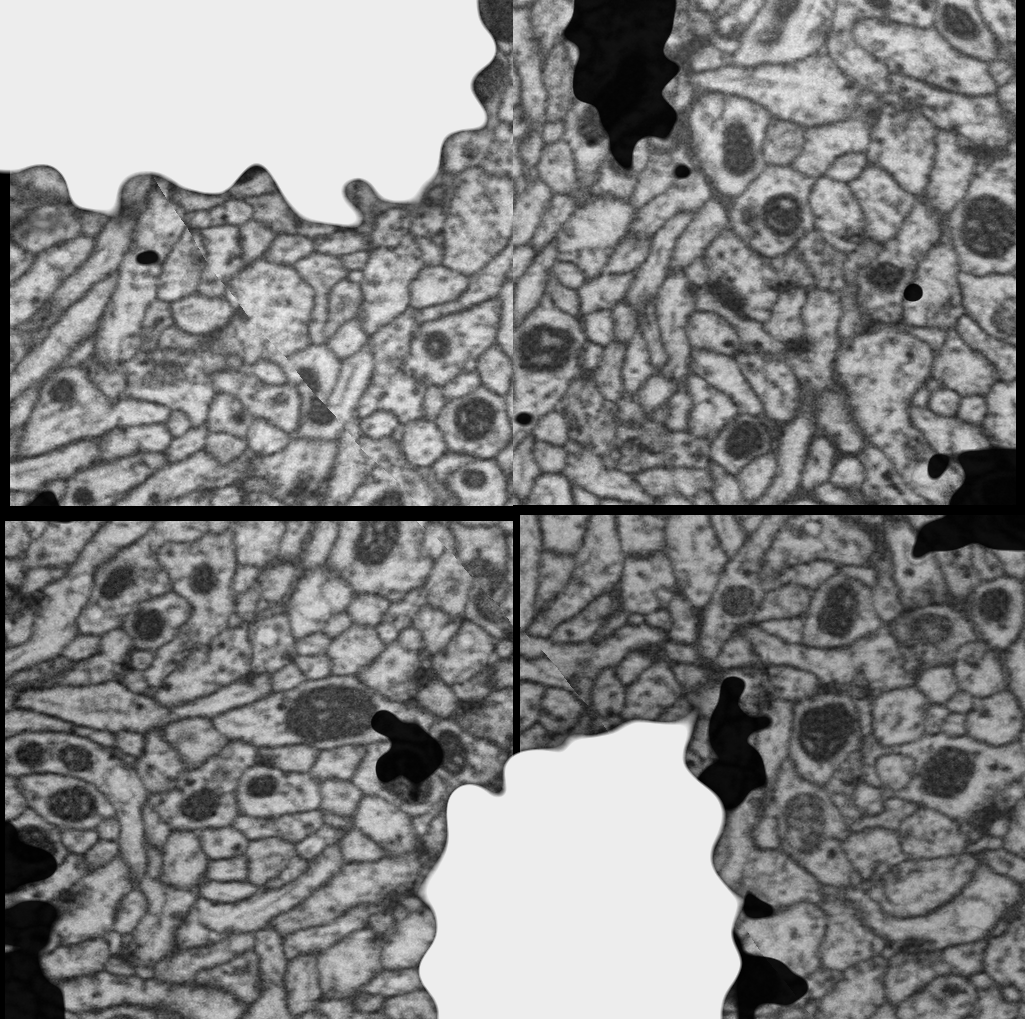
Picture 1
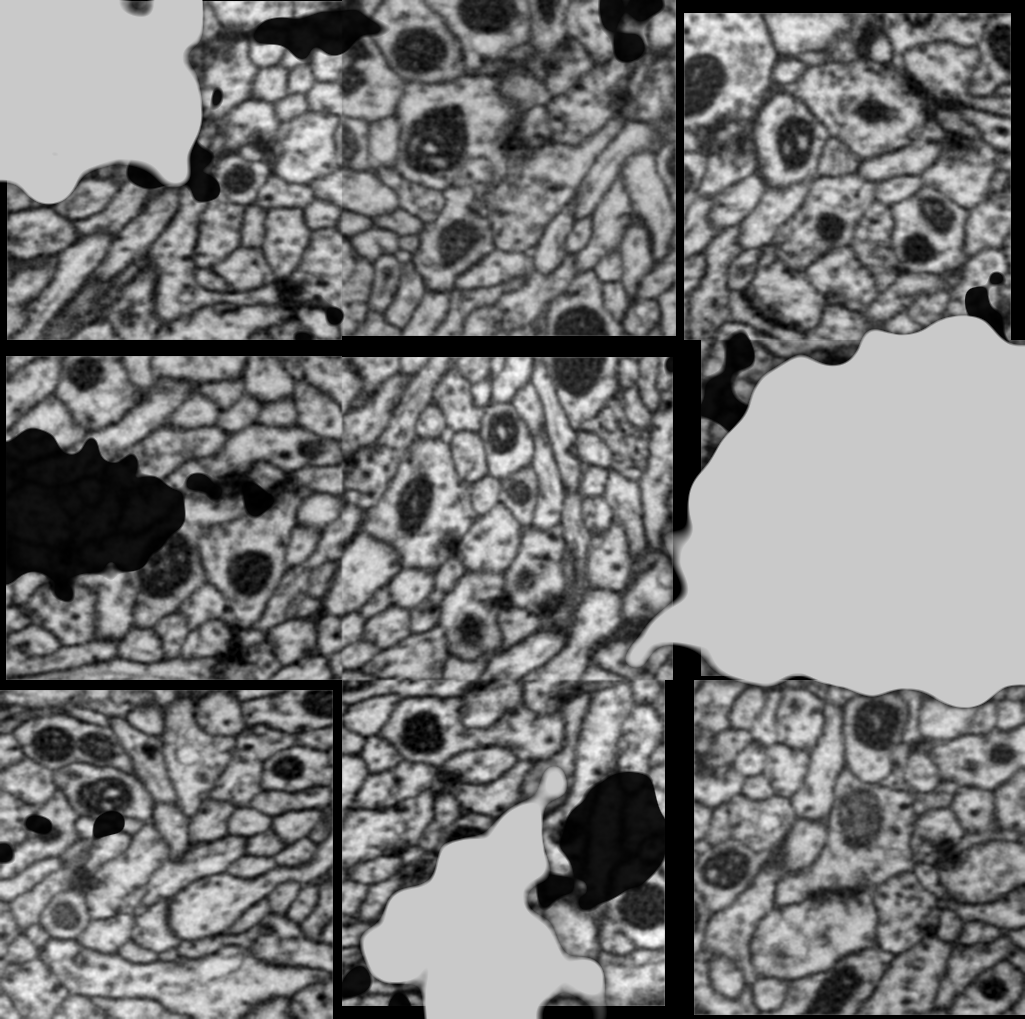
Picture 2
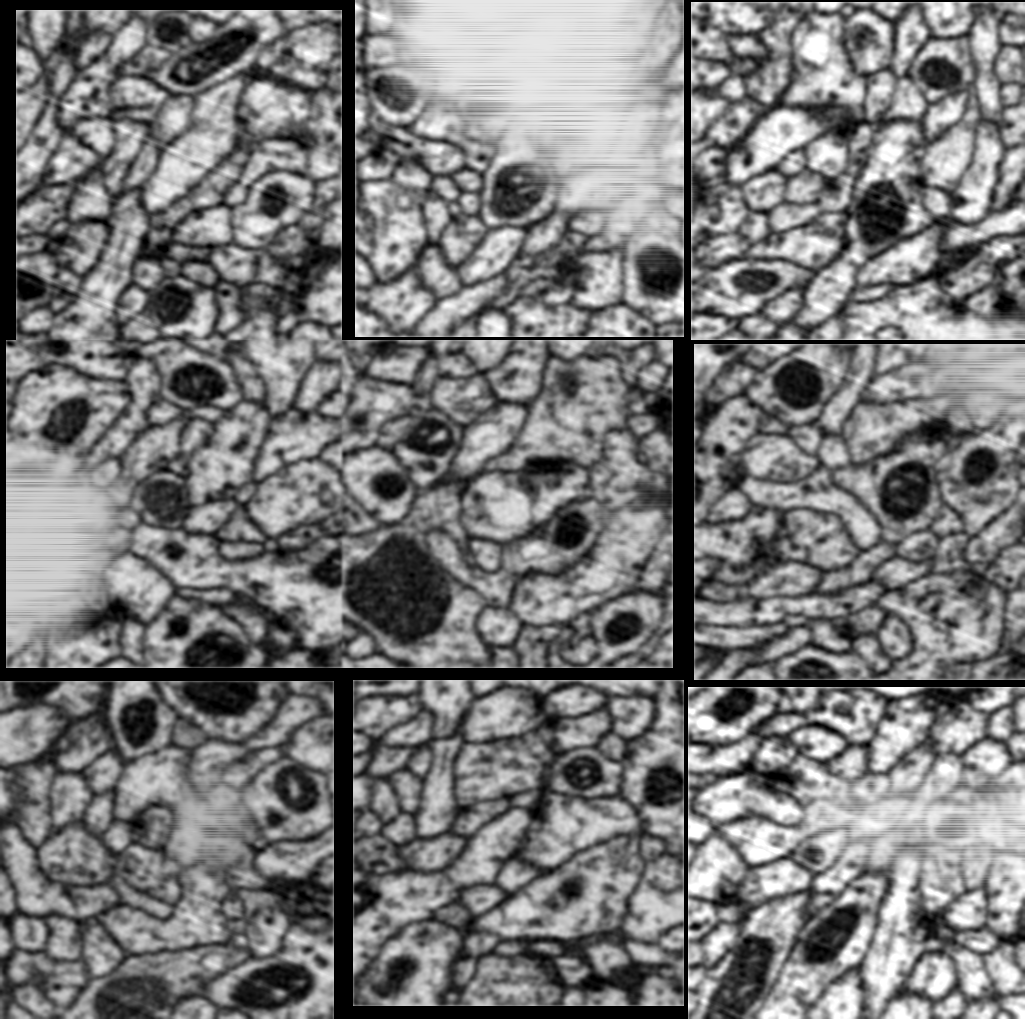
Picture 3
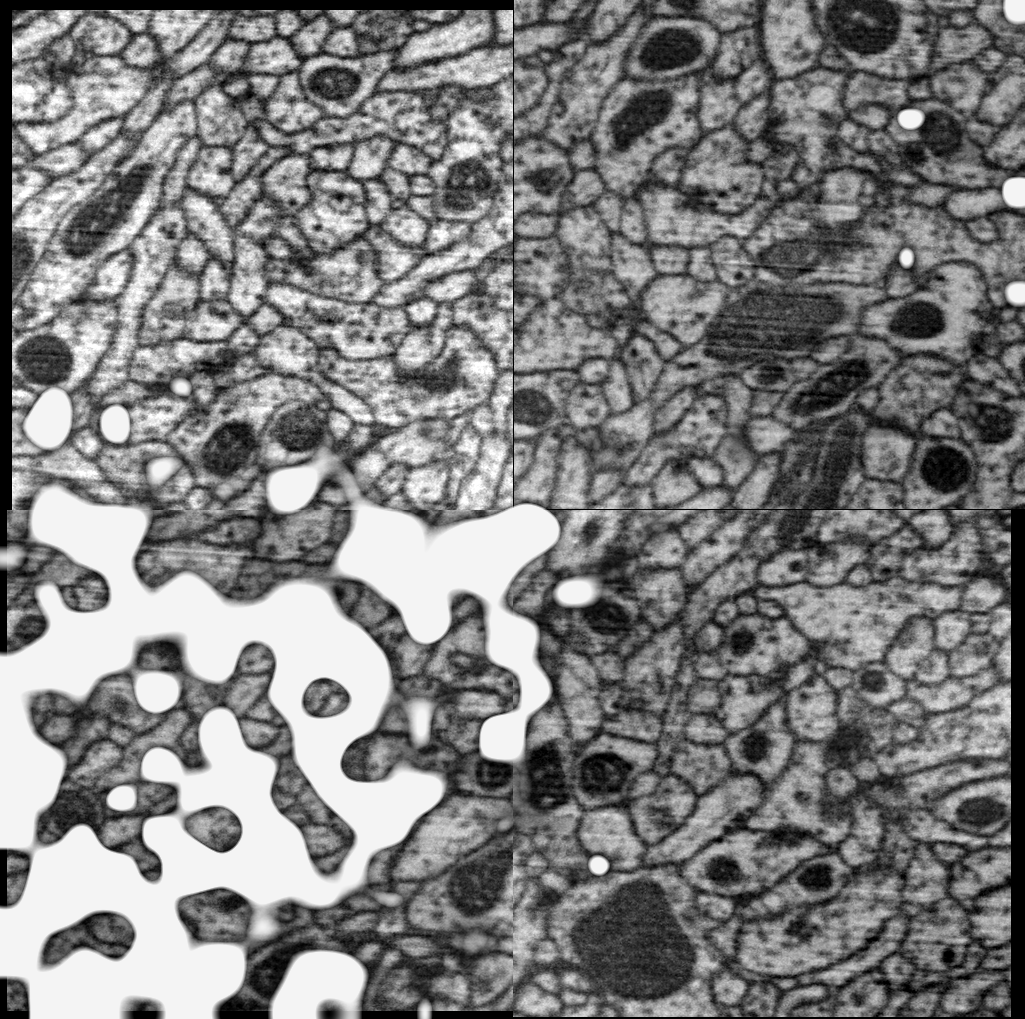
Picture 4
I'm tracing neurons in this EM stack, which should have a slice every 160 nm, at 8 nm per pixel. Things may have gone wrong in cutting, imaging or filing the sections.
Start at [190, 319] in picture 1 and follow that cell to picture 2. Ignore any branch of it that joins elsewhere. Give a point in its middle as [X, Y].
[245, 270]

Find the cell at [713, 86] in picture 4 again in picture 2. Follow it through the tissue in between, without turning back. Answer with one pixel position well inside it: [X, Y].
[694, 235]

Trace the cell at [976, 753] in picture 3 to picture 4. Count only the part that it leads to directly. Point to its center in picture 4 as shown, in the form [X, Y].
[277, 57]

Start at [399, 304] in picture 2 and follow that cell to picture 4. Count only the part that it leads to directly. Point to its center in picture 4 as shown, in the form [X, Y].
[406, 228]

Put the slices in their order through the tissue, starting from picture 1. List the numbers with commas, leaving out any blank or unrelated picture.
1, 2, 3, 4

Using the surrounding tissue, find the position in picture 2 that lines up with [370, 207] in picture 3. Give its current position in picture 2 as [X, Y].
[337, 249]

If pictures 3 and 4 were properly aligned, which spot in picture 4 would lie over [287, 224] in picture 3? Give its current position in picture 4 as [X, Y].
[858, 567]

